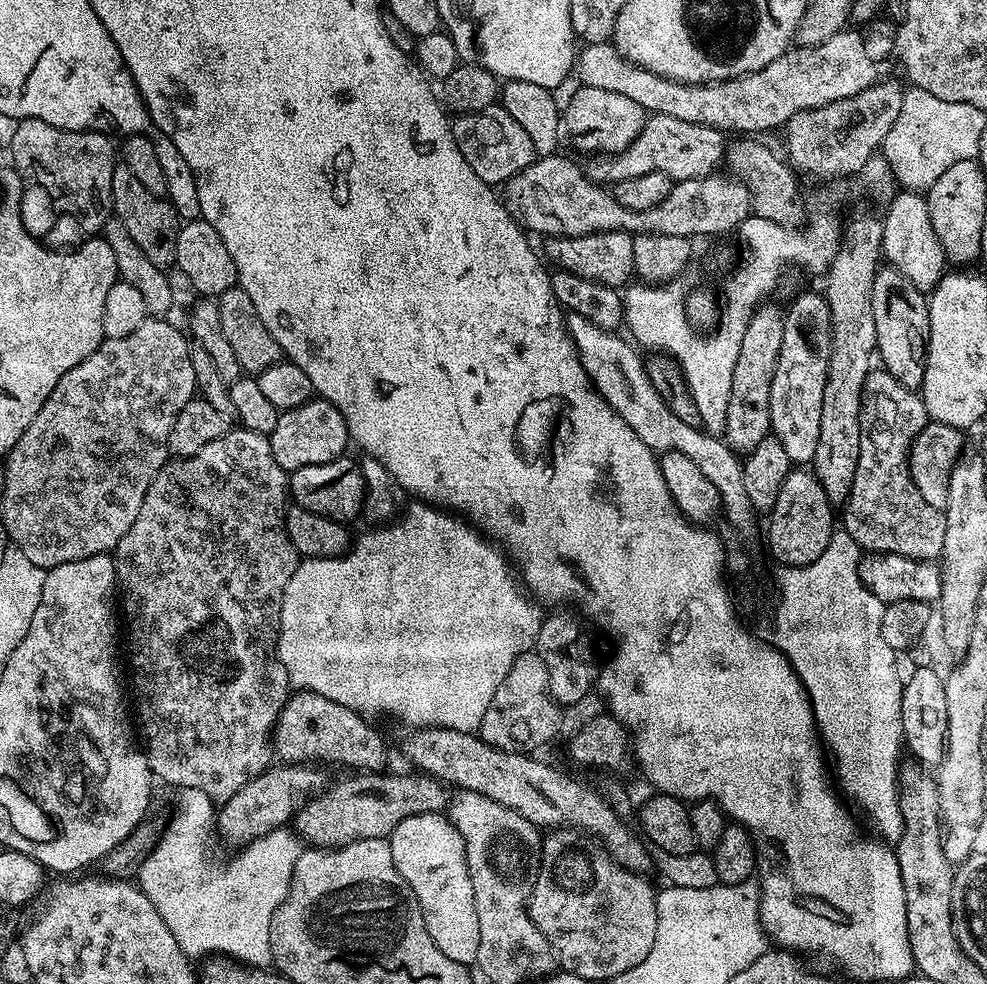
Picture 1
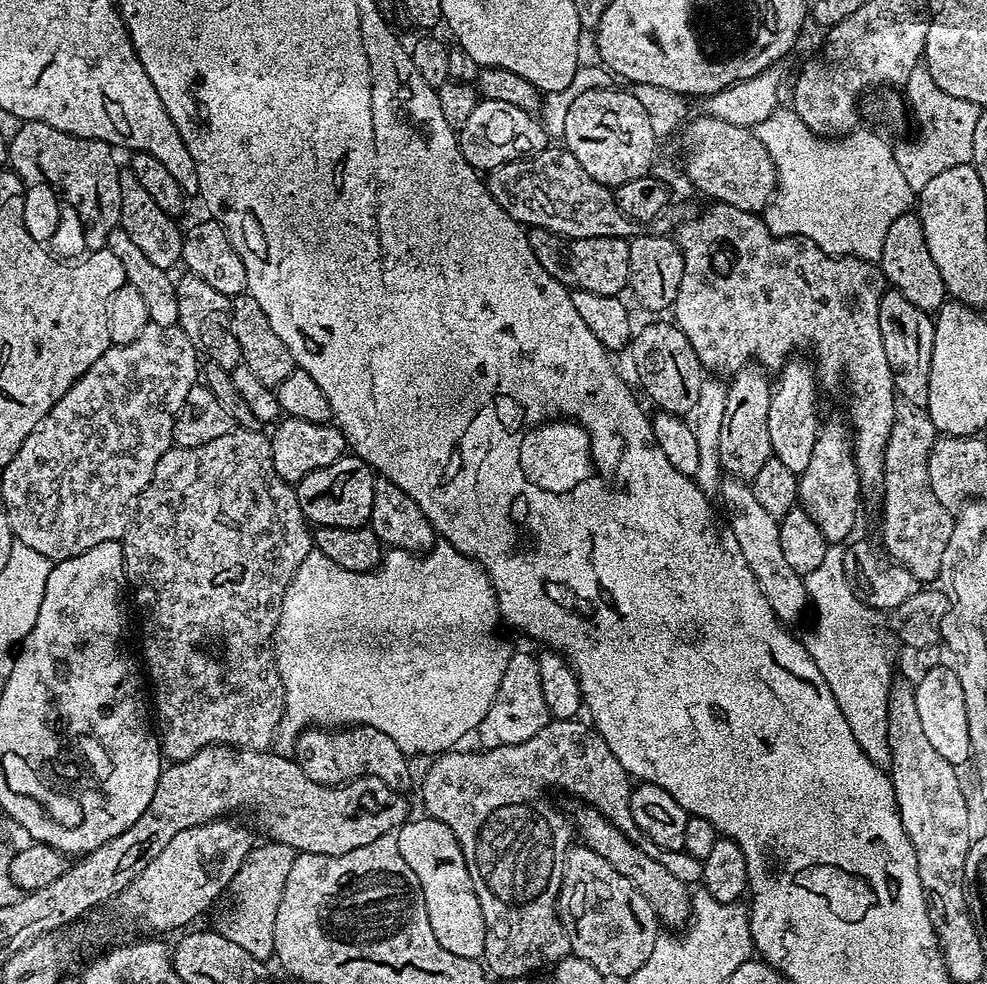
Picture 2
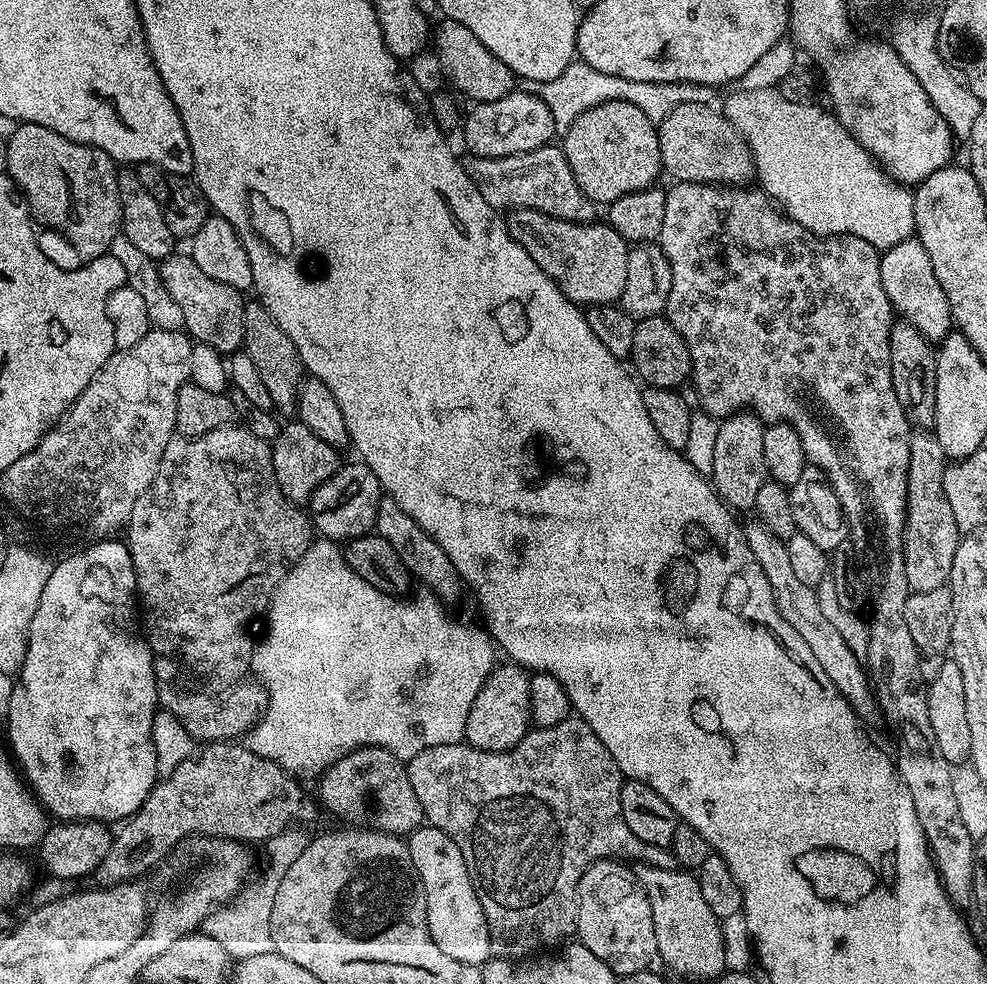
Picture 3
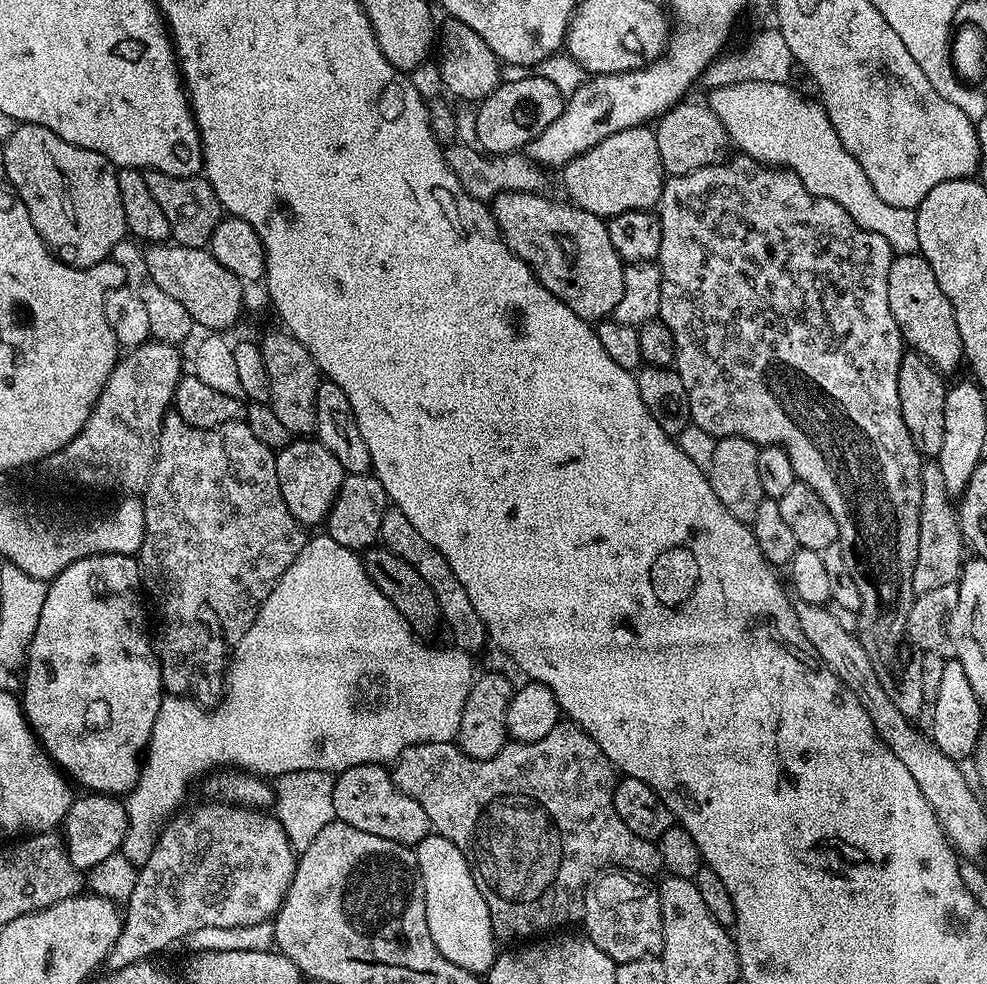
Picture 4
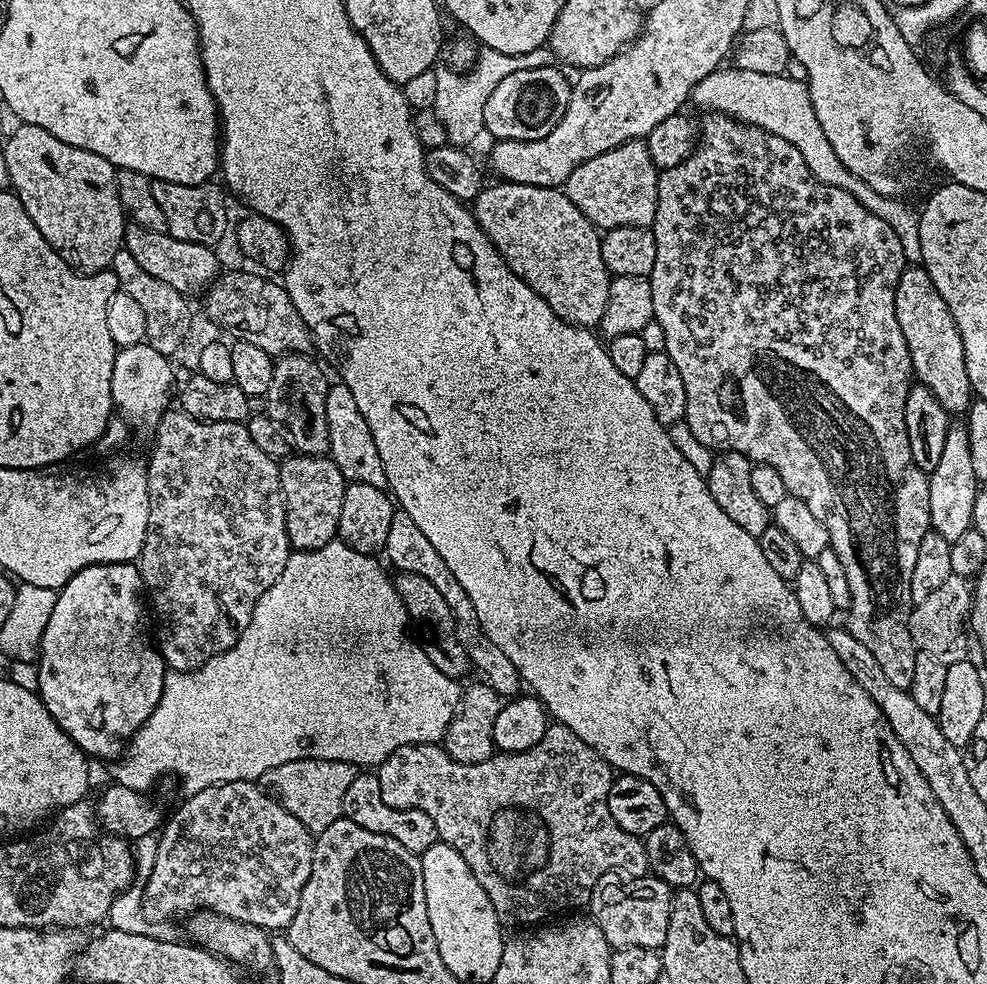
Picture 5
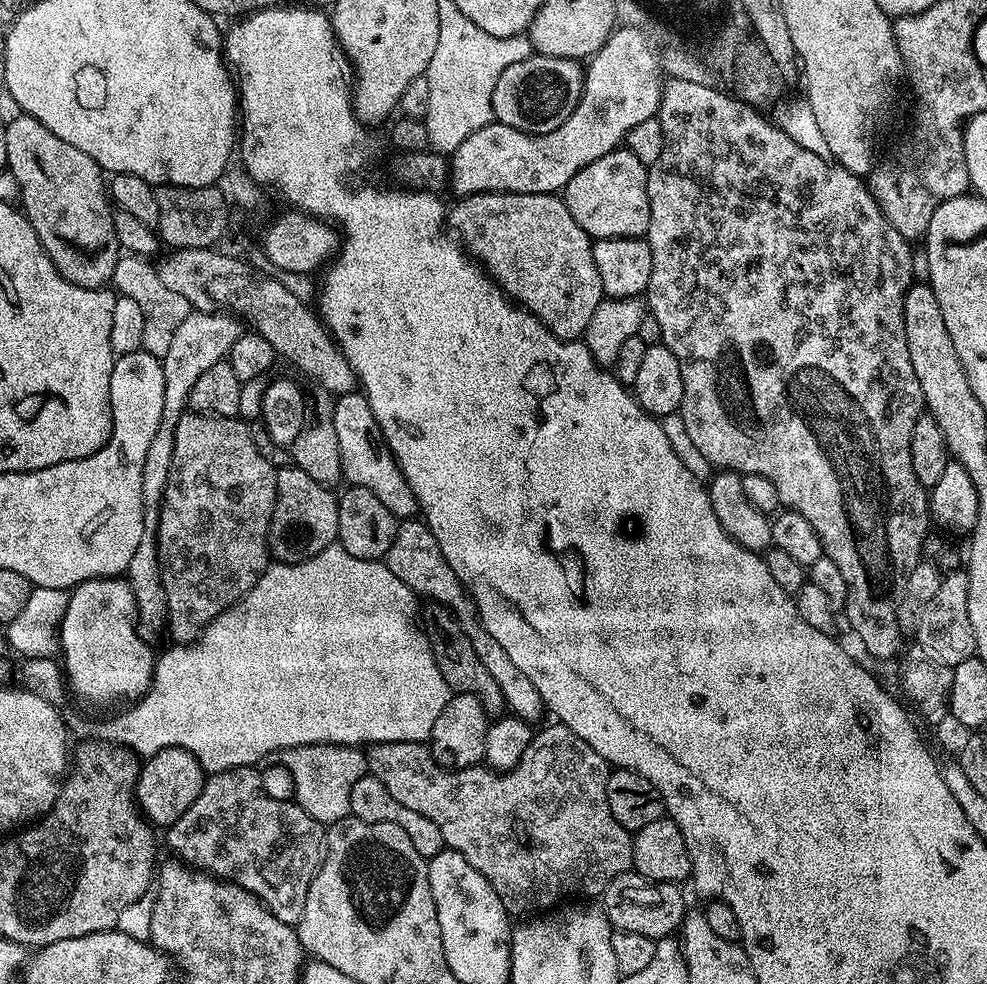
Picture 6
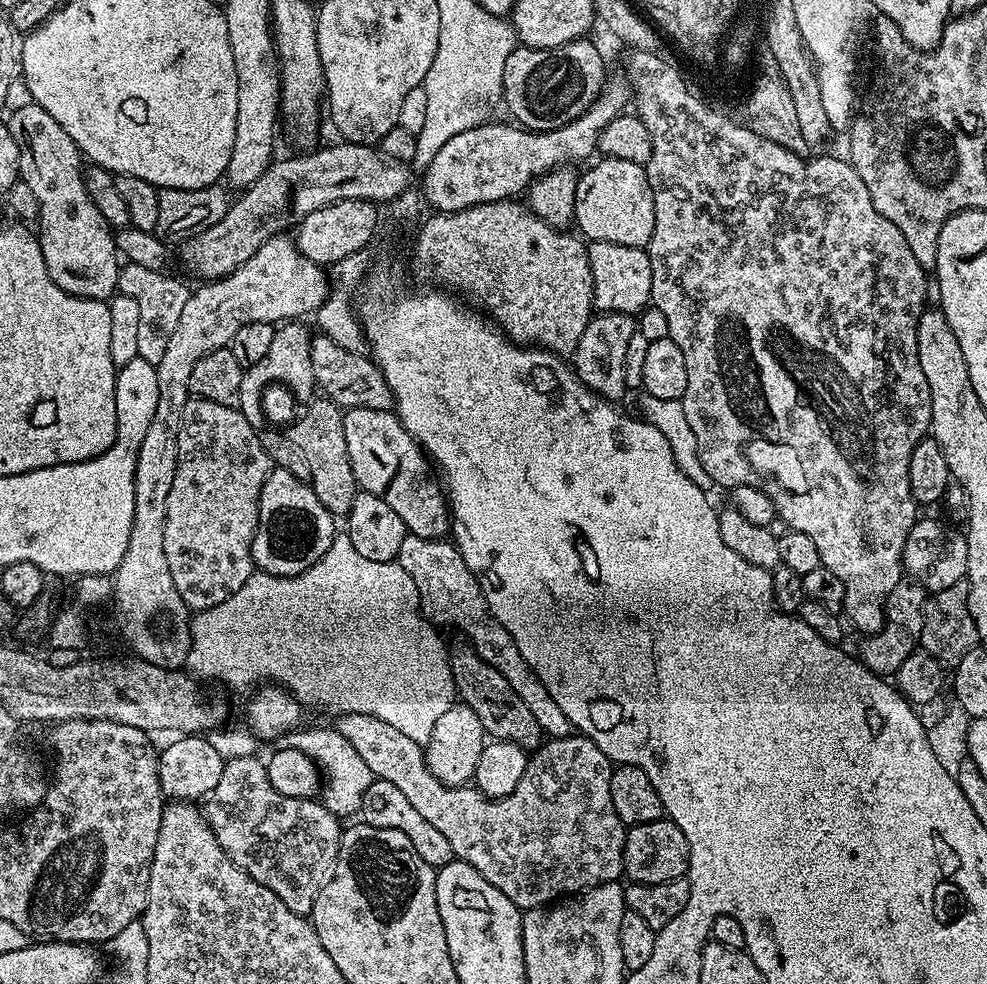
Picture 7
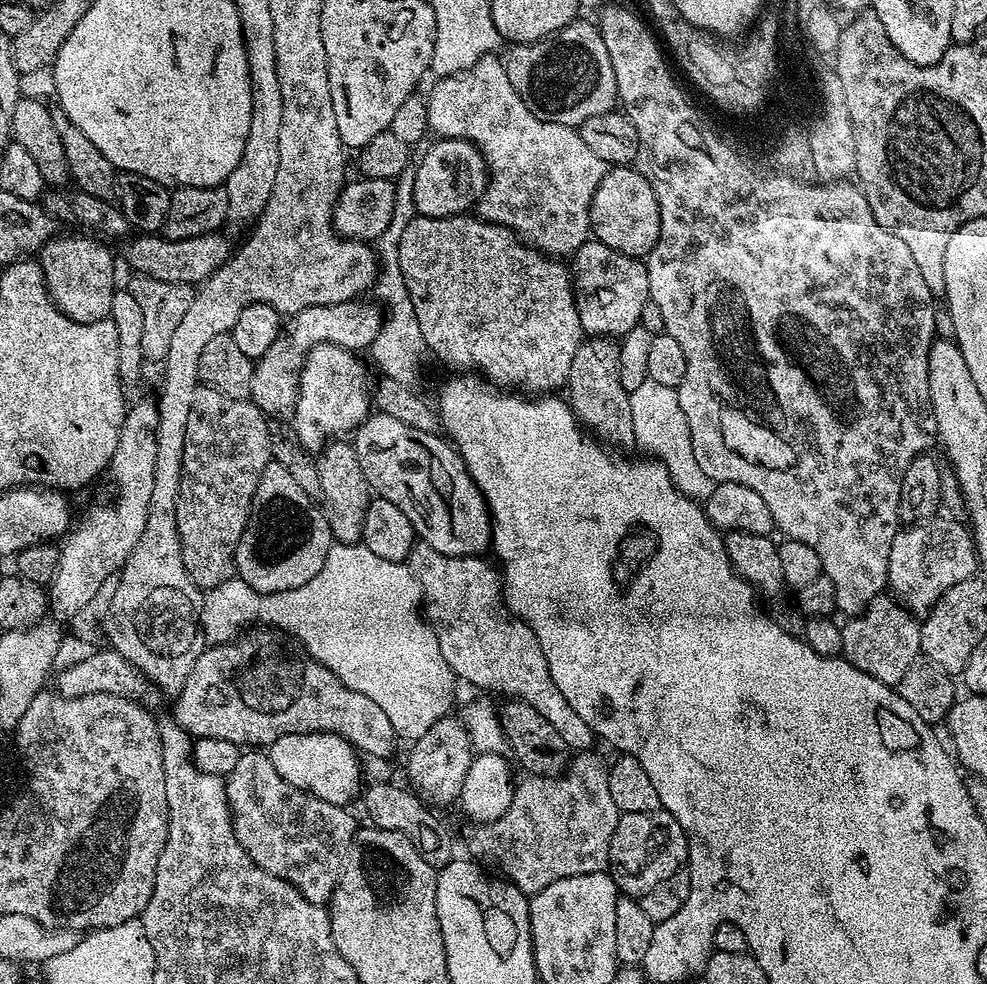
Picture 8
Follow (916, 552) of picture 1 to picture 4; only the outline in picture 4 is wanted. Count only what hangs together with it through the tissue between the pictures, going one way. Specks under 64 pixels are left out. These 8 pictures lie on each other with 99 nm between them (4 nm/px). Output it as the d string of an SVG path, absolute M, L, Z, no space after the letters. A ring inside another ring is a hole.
M928 462L920 469L922 486L922 510L918 526L918 558L914 562L912 591L919 594L926 590L938 590L938 586L953 583L959 577L966 559L966 541L960 532L960 517L953 497L946 490L939 463Z

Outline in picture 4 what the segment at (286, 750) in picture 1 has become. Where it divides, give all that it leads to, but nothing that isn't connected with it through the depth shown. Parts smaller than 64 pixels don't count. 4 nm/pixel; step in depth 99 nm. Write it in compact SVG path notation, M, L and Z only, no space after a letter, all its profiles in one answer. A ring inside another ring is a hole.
M363 764L354 766L339 773L333 782L333 802L335 819L346 822L346 826L354 826L354 830L366 830L366 834L378 834L378 838L386 838L390 842L398 842L405 846L422 843L433 831L430 818L426 818L426 810L414 802L392 779L392 773L383 764Z

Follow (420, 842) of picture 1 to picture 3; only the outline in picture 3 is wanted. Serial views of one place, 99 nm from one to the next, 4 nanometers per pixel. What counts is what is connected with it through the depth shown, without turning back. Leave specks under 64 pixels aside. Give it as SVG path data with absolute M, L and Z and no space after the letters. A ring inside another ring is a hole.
M431 826L417 828L407 837L406 843L414 870L418 870L422 878L428 925L438 950L442 950L442 954L450 954L450 958L463 964L487 964L492 956L488 923L482 902L478 902L474 882L466 870L466 858L462 858L462 850L458 850L458 846L454 846L454 842L442 834L442 830Z

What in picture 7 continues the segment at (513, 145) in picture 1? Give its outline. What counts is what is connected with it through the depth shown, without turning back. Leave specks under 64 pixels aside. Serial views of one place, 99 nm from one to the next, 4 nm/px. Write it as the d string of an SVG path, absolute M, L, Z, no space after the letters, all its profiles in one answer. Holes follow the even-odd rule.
M581 38L557 48L518 46L513 50L505 64L502 104L508 107L509 114L513 116L509 117L517 125L527 128L530 132L549 132L561 128L582 115L600 97L600 88L606 79L604 56L590 41L591 39Z

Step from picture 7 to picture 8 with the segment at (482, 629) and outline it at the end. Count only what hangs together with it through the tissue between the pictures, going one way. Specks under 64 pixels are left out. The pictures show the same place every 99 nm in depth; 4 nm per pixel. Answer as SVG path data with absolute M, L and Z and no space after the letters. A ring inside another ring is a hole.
M423 542L412 547L406 563L420 583L422 611L438 638L442 658L446 658L446 666L450 666L457 681L465 680L476 688L493 688L505 692L505 697L525 700L558 730L569 750L593 747L592 728L562 698L562 690L554 686L546 654L542 654L534 630L512 615L505 604L502 576L495 567L492 569L479 555L447 556Z

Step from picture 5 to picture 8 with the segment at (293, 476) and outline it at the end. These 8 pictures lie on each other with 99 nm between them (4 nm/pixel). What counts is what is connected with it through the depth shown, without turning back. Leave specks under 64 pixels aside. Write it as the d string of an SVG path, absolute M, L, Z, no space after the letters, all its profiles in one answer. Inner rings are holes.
M270 462L266 470L262 470L262 478L258 478L258 490L254 490L246 530L242 530L242 538L238 542L235 575L242 582L246 582L246 586L259 592L281 592L306 586L306 582L310 582L310 578L314 578L314 574L322 570L326 554L330 554L333 542L323 507L294 482L285 467Z

